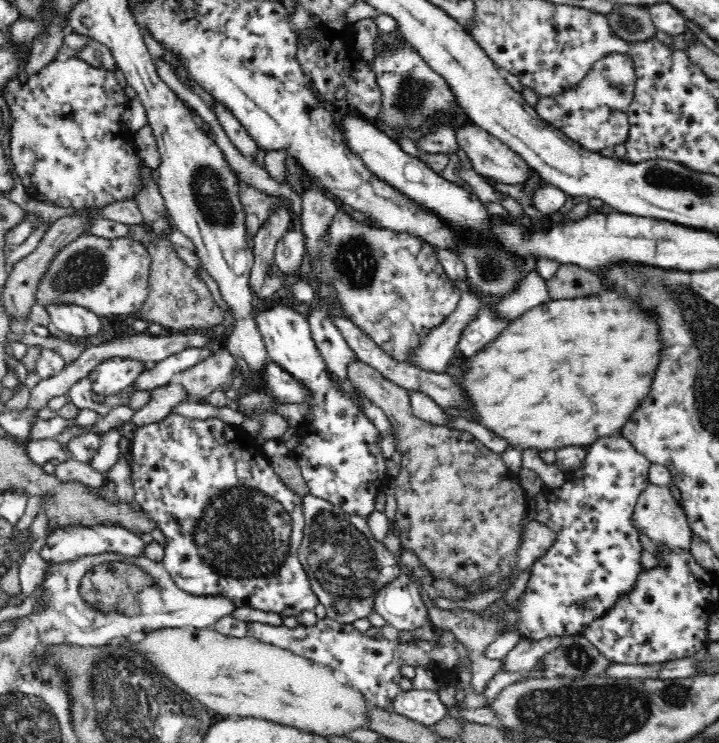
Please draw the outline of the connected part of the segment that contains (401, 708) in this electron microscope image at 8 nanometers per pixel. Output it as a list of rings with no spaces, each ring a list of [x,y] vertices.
[[[413,688],[409,691],[400,691],[390,710],[398,711],[398,714],[407,716],[417,723],[436,724],[444,720],[448,714],[446,704],[440,700],[437,690],[418,690]]]

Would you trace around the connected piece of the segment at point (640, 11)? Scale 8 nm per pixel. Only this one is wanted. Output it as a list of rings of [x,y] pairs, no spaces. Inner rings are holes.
[[[624,5],[606,17],[612,30],[624,40],[648,40],[656,34],[648,8]]]

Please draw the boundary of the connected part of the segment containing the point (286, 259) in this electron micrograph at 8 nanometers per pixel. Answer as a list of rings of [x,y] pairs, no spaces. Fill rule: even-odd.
[[[289,230],[278,238],[274,246],[274,260],[278,268],[285,274],[298,275],[301,272],[308,250],[303,231]]]

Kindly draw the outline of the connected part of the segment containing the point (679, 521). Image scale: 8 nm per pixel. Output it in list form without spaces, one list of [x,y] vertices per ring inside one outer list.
[[[650,483],[640,494],[632,512],[631,521],[634,530],[638,531],[640,536],[644,535],[660,547],[676,553],[690,553],[692,550],[693,530],[689,527],[683,506],[674,498],[668,486]]]

